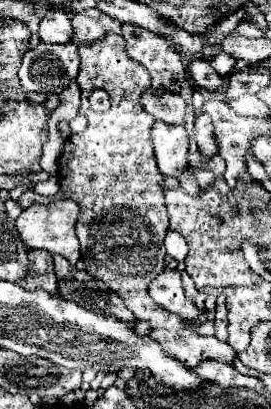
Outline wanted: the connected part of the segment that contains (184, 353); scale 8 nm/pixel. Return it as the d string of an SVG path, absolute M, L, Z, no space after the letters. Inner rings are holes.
M106 34L102 40L90 42L90 44L82 44L78 48L80 54L80 74L78 74L78 84L82 90L82 104L80 104L80 112L88 118L88 126L82 134L74 134L70 138L66 138L60 160L58 160L58 180L60 180L60 192L56 196L40 196L34 192L34 188L28 188L20 198L18 198L18 206L22 210L26 210L30 204L34 202L42 202L42 204L50 204L56 202L60 198L70 198L74 202L80 204L80 216L76 222L76 234L80 240L80 252L82 252L82 260L86 264L86 270L102 280L110 290L114 290L124 304L136 314L138 320L146 320L152 326L152 336L154 340L158 340L162 344L162 348L166 350L166 354L176 356L178 360L184 360L188 366L198 366L204 360L218 360L218 362L226 362L226 364L234 364L236 358L236 350L230 348L226 342L220 342L214 336L200 336L196 332L186 330L184 334L184 322L180 320L180 316L174 316L172 312L166 312L164 308L158 308L158 304L154 304L154 300L148 296L148 284L150 280L154 280L158 274L162 274L166 262L166 248L164 248L164 236L168 232L168 212L166 212L166 204L164 204L164 188L160 186L160 182L164 180L164 176L158 172L156 160L154 160L154 150L150 144L150 128L154 124L154 118L150 114L144 112L144 108L140 106L140 96L142 92L150 86L150 74L146 72L146 68L142 64L136 64L132 58L126 56L124 52L124 38L118 34ZM102 88L108 92L110 96L110 110L108 112L92 112L88 108L88 96L96 90Z

